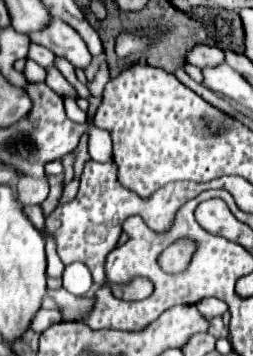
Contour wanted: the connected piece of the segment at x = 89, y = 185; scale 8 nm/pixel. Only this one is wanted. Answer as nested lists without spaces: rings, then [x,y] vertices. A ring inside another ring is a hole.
[[[88,161],[80,175],[78,195],[70,203],[60,205],[46,217],[46,229],[48,229],[48,233],[52,233],[56,237],[58,255],[64,265],[80,261],[90,269],[92,281],[98,285],[104,285],[106,255],[108,255],[108,251],[112,251],[116,247],[118,237],[122,233],[124,219],[134,213],[140,215],[140,197],[136,193],[120,187],[120,183],[116,179],[116,165],[112,161],[106,161],[106,163]]]

